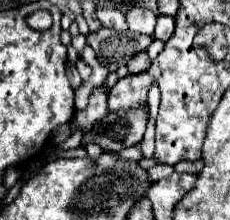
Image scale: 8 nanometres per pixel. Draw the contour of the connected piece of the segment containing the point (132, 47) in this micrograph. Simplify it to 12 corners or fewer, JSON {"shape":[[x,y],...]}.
{"shape":[[132,30],[88,34],[108,70],[126,66],[148,50],[152,36]]}

